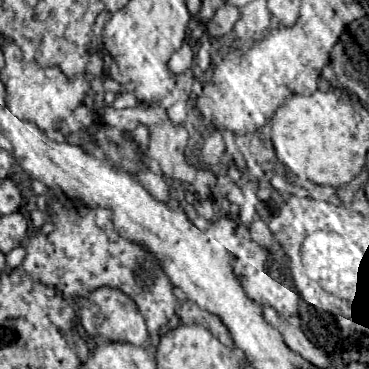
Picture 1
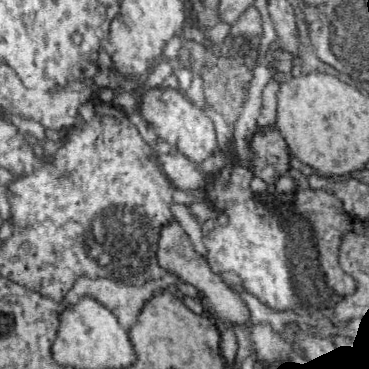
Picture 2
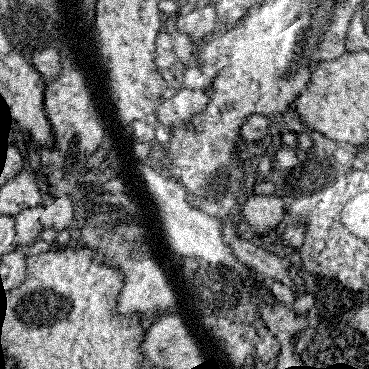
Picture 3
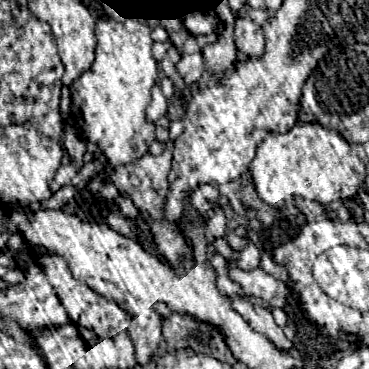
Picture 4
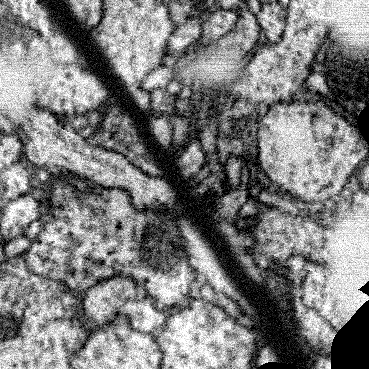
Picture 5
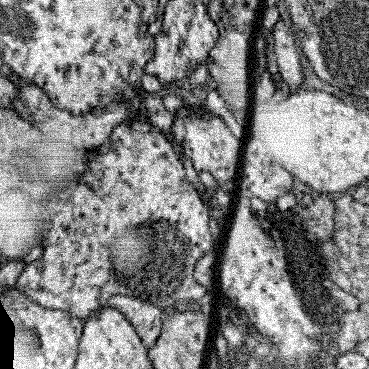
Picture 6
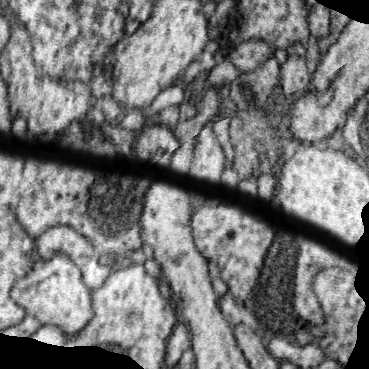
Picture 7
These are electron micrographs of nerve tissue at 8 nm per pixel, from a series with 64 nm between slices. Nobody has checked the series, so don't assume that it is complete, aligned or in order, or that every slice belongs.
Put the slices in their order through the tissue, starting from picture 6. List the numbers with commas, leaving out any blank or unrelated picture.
6, 2, 7, 5, 1, 4, 3

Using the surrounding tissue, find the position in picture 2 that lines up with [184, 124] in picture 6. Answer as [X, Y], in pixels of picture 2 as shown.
[149, 102]

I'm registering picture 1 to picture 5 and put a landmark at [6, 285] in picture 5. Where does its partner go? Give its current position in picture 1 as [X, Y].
[7, 293]

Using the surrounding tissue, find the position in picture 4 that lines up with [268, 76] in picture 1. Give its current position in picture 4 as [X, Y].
[243, 117]

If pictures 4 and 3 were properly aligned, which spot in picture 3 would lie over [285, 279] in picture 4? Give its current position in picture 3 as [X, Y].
[309, 226]

